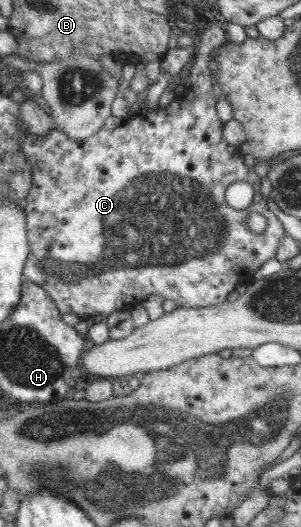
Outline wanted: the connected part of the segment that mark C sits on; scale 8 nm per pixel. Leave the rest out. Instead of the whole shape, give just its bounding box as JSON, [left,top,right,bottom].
[22,26,285,318]

